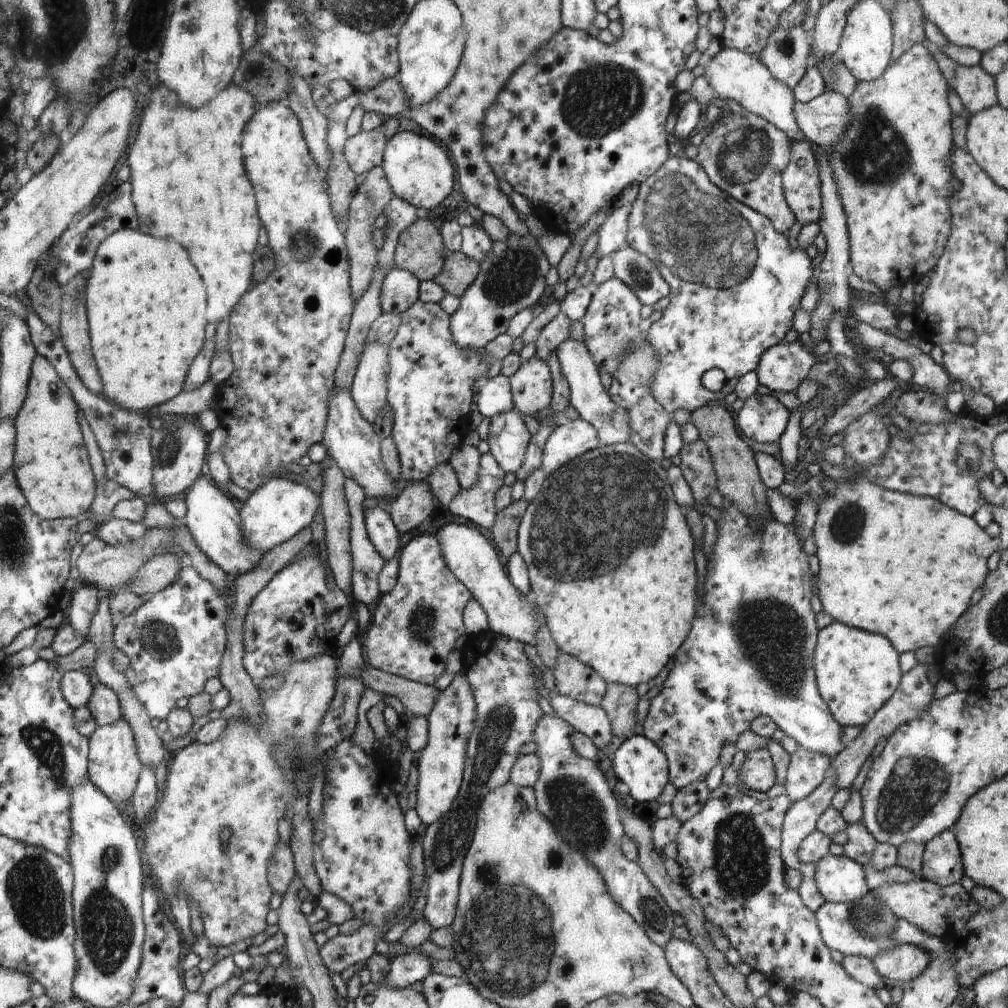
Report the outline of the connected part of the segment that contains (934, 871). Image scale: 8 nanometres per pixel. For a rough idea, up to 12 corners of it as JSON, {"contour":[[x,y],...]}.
{"contour":[[956,835],[925,845],[921,877],[939,887],[965,875]]}

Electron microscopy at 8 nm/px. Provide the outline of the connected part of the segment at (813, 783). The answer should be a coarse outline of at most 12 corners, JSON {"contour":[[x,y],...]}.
{"contour":[[799,747],[784,791],[806,799],[829,776],[832,757]]}

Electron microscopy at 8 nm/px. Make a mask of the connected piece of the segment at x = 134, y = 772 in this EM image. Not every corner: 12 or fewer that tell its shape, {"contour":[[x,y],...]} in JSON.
{"contour":[[123,718],[91,740],[88,780],[116,804],[138,786],[138,742]]}

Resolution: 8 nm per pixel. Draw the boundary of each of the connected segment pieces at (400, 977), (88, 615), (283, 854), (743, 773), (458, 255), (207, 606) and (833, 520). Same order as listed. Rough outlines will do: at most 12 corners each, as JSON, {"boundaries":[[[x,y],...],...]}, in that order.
{"boundaries":[[[416,949],[394,957],[383,980],[405,989],[431,973]],[[78,583],[65,613],[85,640],[99,604],[96,585]],[[280,839],[268,862],[271,887],[278,894],[288,890],[294,878],[291,848]],[[768,749],[747,752],[739,773],[748,789],[774,786],[774,758]],[[462,251],[447,256],[433,281],[460,299],[479,264]],[[194,566],[115,628],[151,718],[204,692],[228,604]],[[855,469],[813,536],[824,612],[938,647],[997,551],[939,500]]]}

